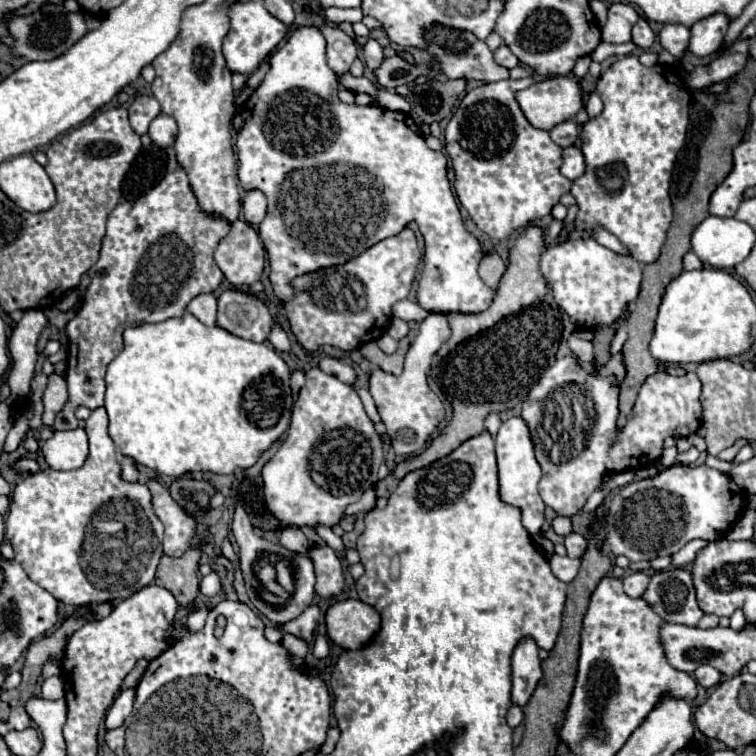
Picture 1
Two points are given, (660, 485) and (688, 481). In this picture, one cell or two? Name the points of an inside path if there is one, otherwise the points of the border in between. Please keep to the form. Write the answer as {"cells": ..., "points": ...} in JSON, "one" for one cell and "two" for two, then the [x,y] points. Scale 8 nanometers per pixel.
{"cells":"one","points":[[672,477]]}

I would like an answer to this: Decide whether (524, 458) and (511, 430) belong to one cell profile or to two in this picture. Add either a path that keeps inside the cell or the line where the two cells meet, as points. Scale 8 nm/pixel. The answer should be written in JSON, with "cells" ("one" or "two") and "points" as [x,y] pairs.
{"cells":"one","points":[[514,444]]}

